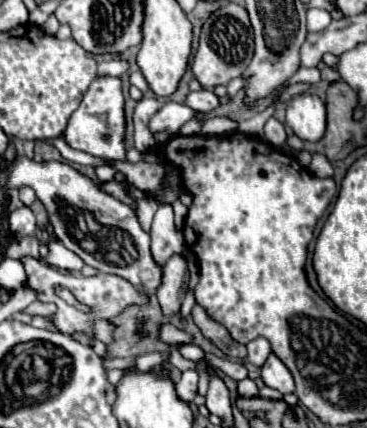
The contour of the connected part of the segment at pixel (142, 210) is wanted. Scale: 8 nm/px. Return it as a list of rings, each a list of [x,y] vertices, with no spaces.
[[[155,200],[137,202],[137,218],[139,218],[139,224],[145,232],[151,230],[151,220],[155,216],[155,208],[159,208],[159,202],[155,202]]]

